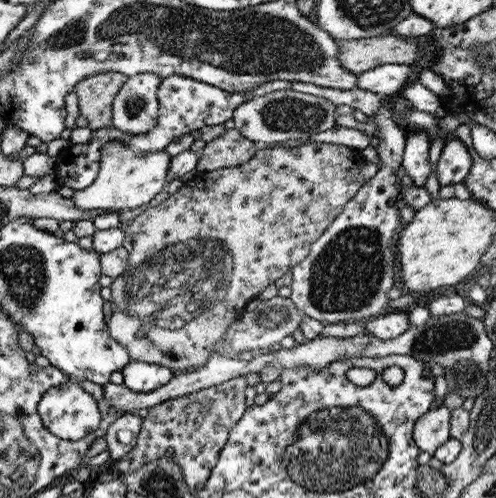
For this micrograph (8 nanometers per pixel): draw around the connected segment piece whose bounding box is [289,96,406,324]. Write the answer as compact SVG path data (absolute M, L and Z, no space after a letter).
M384 96L381 106L378 108L378 111L373 115L374 123L378 127L378 136L380 143L378 144L377 153L380 158L379 170L376 176L371 180L365 182L365 184L356 192L356 195L352 197L346 203L342 212L332 221L332 224L310 245L310 250L308 256L300 261L300 264L297 264L292 270L292 283L290 284L291 295L289 299L298 307L298 310L302 310L304 315L308 315L311 318L315 318L319 322L324 324L334 324L342 322L360 322L369 316L374 316L375 314L380 314L384 312L384 308L389 306L390 298L388 298L389 290L394 286L394 268L398 267L398 264L395 260L395 240L400 232L401 222L400 222L400 210L398 210L398 197L399 192L395 188L395 183L397 182L398 174L401 173L400 168L403 160L403 150L406 144L406 132L402 130L400 124L396 123L396 118L394 118L393 104L395 102L395 97Z

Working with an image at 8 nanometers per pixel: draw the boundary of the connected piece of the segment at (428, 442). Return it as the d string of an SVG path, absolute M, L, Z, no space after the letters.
M445 405L428 410L414 424L414 439L420 452L433 454L450 436L450 412Z

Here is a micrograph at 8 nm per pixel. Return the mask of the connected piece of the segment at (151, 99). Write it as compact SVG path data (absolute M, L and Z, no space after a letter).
M150 72L128 77L114 98L112 126L132 134L153 130L161 108L157 93L162 80Z

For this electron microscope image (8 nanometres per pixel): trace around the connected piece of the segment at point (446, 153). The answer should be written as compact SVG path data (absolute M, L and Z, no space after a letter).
M460 139L446 140L436 168L441 186L463 183L472 168L472 157Z

